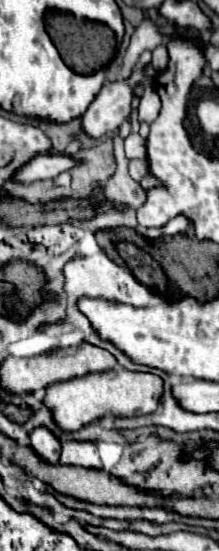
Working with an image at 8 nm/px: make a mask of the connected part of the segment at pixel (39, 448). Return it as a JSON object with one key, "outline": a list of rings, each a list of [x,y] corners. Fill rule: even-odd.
{"outline":[[[36,427],[32,433],[30,433],[30,439],[32,439],[32,449],[48,463],[58,463],[60,459],[60,441],[58,437],[48,429],[48,427]]]}

